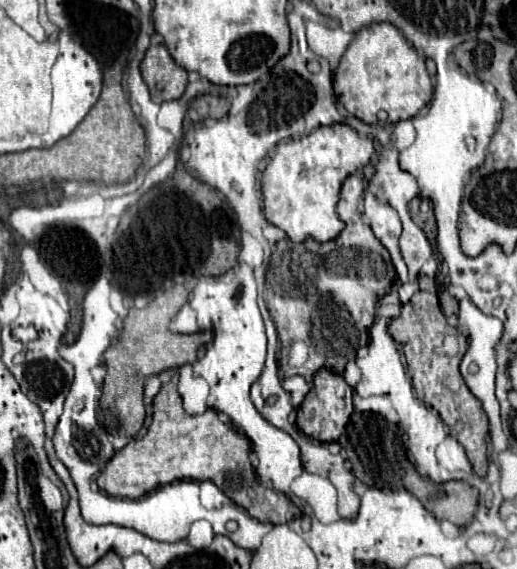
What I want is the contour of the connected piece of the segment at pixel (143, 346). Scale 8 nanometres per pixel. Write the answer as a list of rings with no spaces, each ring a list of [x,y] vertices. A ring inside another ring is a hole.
[[[175,285],[167,289],[163,295],[159,295],[157,305],[155,301],[151,301],[143,309],[129,309],[119,341],[115,343],[115,347],[109,347],[105,355],[107,377],[103,383],[103,395],[99,405],[101,405],[103,427],[111,435],[135,437],[137,431],[143,427],[143,421],[145,421],[143,385],[147,377],[157,375],[165,369],[177,369],[197,359],[197,347],[191,345],[185,335],[169,331],[171,319],[175,317],[179,307],[183,307],[185,303],[187,303],[187,287]]]

